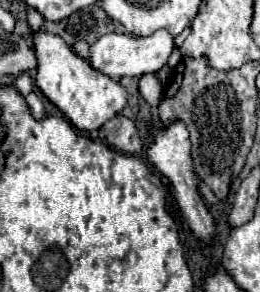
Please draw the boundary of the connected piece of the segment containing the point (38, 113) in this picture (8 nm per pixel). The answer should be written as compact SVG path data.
M31 93L27 97L27 105L29 105L29 111L35 119L43 119L45 117L45 109L43 109L43 103L41 103L41 97L37 93Z

